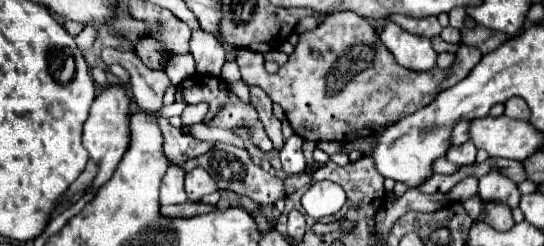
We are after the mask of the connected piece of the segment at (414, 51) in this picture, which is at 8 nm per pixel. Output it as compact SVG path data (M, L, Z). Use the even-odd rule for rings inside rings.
M387 23L381 31L381 41L393 53L395 61L409 71L431 71L431 67L435 67L437 53L425 37L409 35L395 23Z

